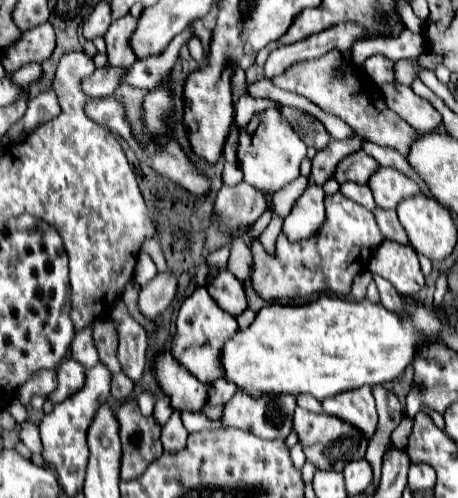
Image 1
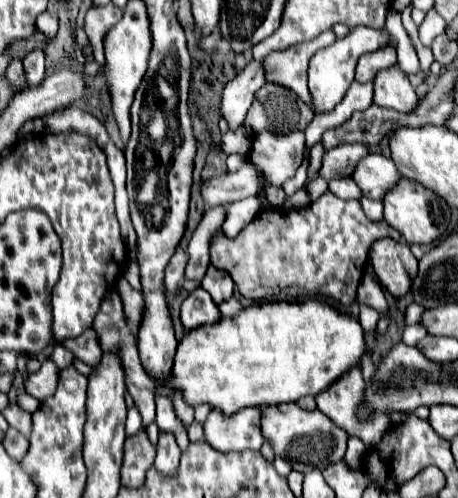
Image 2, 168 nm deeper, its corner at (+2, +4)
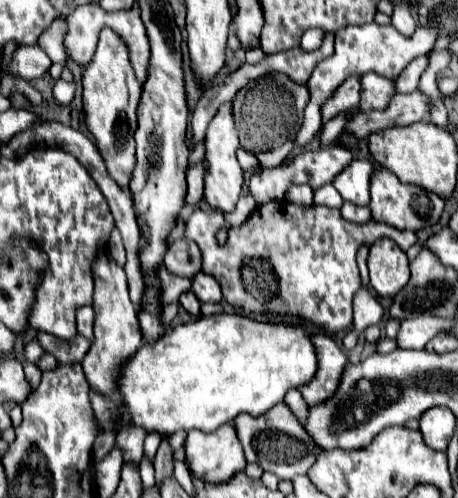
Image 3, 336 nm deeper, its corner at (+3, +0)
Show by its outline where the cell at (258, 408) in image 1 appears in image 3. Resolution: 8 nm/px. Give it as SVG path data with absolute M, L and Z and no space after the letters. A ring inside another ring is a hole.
M234 422L224 424L216 432L188 432L186 464L196 476L208 482L224 482L246 468L244 450L236 436Z

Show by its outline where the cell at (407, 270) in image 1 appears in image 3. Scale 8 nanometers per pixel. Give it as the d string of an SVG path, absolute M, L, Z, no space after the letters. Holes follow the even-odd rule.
M388 238L376 240L370 246L368 270L370 284L382 298L394 298L410 278L406 254Z

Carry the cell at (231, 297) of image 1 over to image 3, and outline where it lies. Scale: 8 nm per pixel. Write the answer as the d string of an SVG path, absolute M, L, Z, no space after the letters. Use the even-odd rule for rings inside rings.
M204 272L194 276L192 292L198 296L200 302L222 302L222 292L220 292L218 280L214 276L204 274Z

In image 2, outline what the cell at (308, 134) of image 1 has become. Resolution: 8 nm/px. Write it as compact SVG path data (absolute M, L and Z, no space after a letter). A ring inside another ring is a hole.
M265 82L253 98L245 126L249 126L255 134L263 130L269 130L273 134L305 130L313 120L313 112L303 100L295 96L295 92L281 84Z

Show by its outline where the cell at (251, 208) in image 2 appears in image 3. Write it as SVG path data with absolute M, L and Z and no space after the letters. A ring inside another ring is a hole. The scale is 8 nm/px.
M232 102L224 104L220 108L220 112L216 112L216 116L212 118L208 132L206 132L206 160L210 164L208 174L204 178L204 196L208 200L210 206L218 206L224 212L234 212L236 202L240 198L240 192L246 184L244 180L244 172L236 160L236 148L240 146L240 138L236 132L236 122L232 120Z

